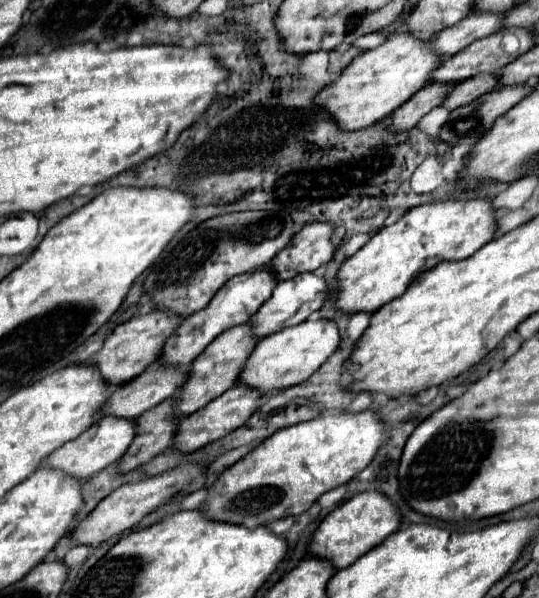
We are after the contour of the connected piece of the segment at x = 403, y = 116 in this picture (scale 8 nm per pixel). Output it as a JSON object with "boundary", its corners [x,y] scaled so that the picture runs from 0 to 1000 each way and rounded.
{"boundary":[[[816,139],[790,142],[787,149],[779,149],[779,156],[764,159],[742,182],[735,182],[735,186],[724,192],[720,216],[727,216],[731,222],[764,216],[779,196],[787,196],[787,192],[790,192],[794,186],[801,186],[805,179],[820,176],[820,169],[824,169],[827,159],[839,152],[839,145],[842,145],[839,139],[835,139],[835,142],[816,142]]]}

